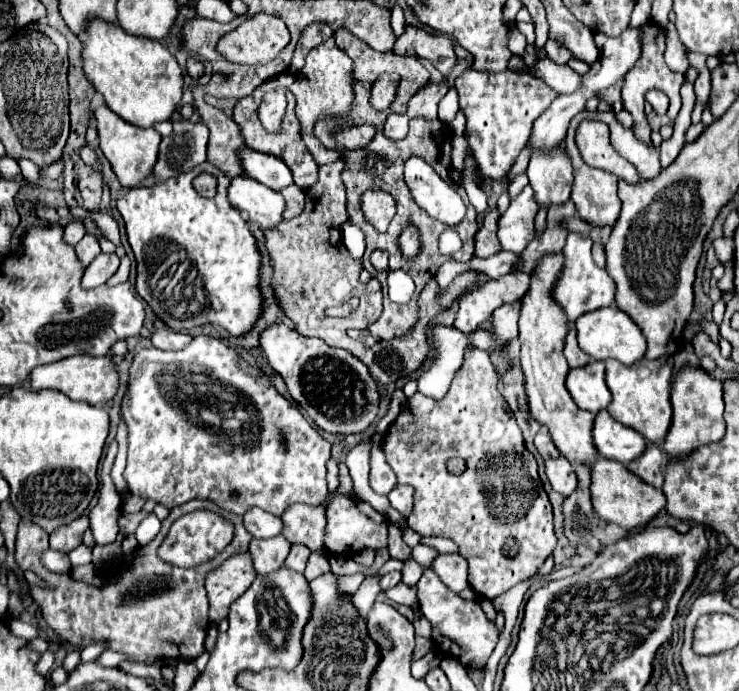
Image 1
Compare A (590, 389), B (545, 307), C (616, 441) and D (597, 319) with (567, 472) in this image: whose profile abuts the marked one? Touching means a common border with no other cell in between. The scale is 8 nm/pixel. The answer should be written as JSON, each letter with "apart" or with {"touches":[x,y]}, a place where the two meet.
{"A":"apart","B":{"touches":[567,459]},"C":"apart","D":"apart"}

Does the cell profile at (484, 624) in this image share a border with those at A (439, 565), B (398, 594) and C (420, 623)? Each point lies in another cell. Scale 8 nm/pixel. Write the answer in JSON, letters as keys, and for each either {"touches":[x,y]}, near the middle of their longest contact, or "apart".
{"A":{"touches":[442,581]},"B":{"touches":[417,597]},"C":{"touches":[429,623]}}

